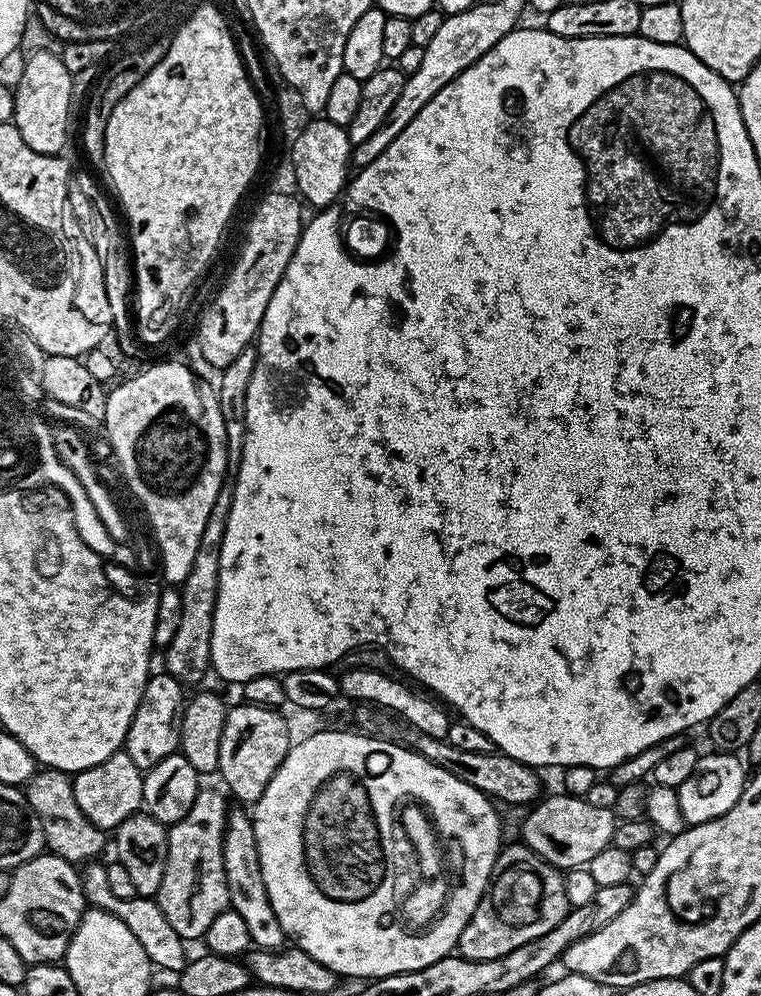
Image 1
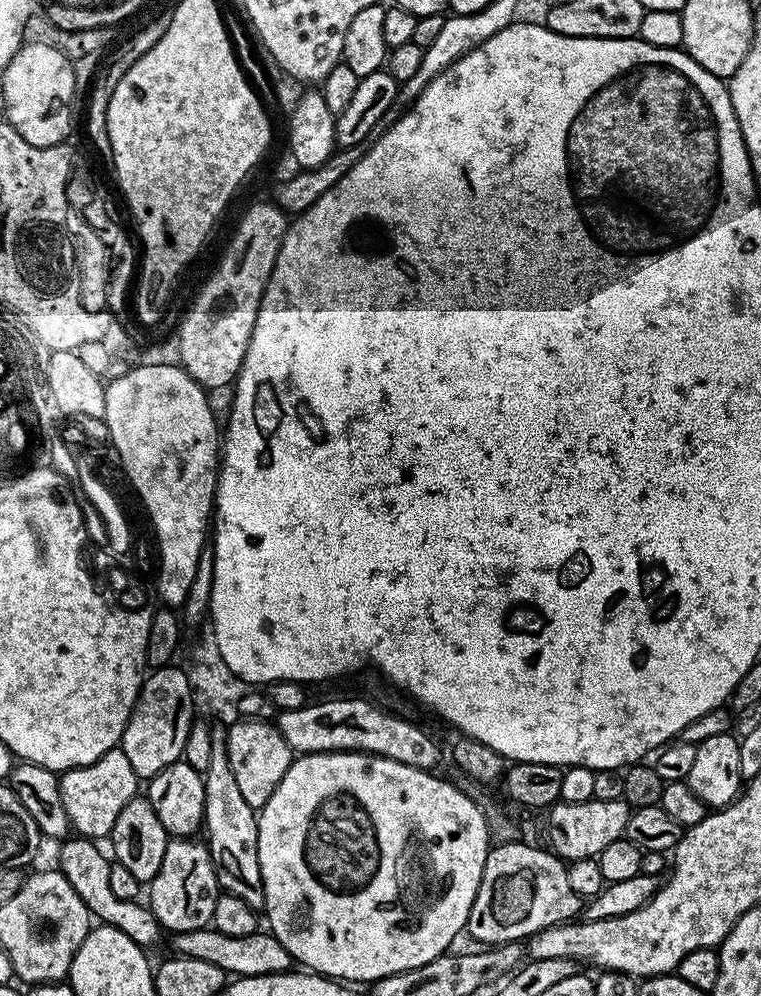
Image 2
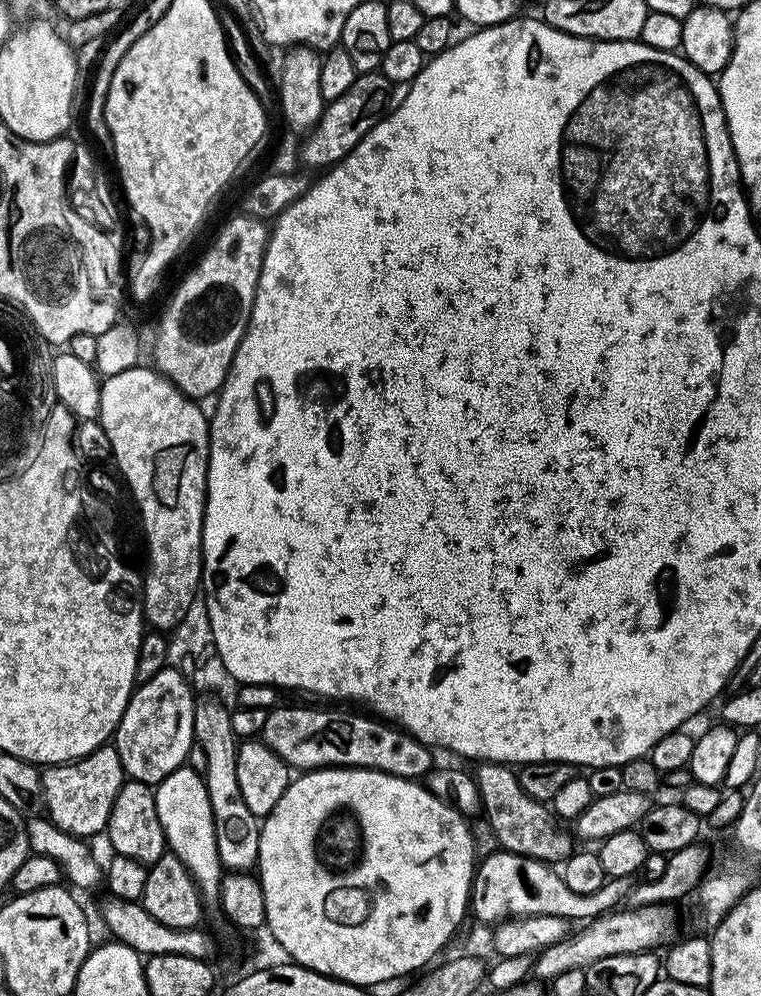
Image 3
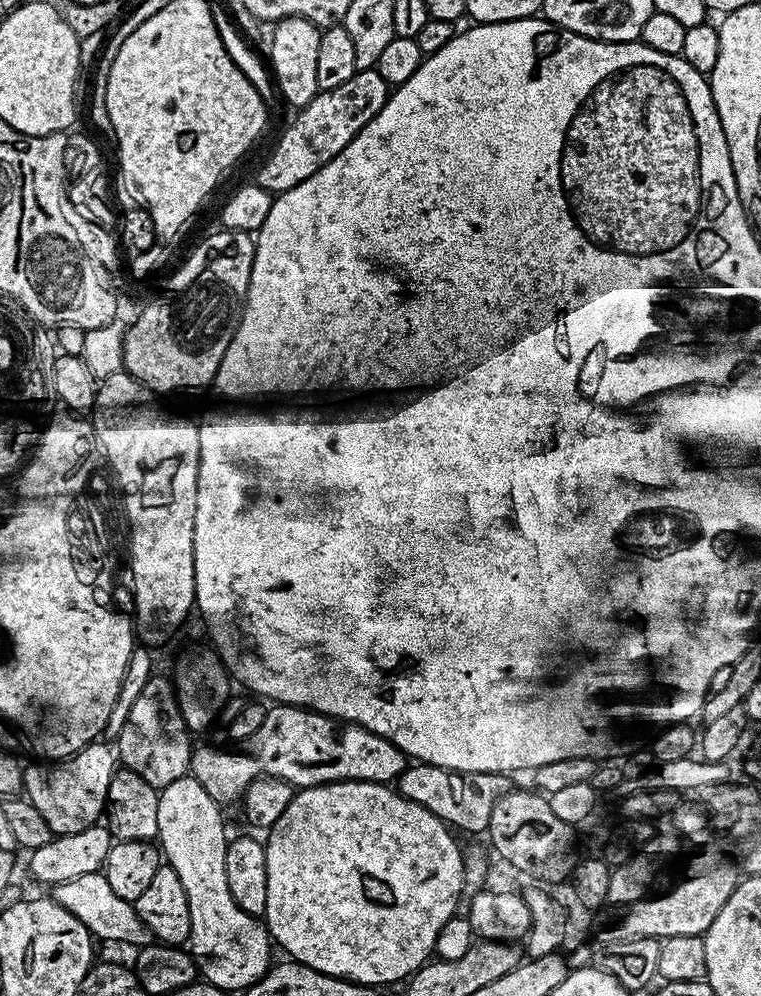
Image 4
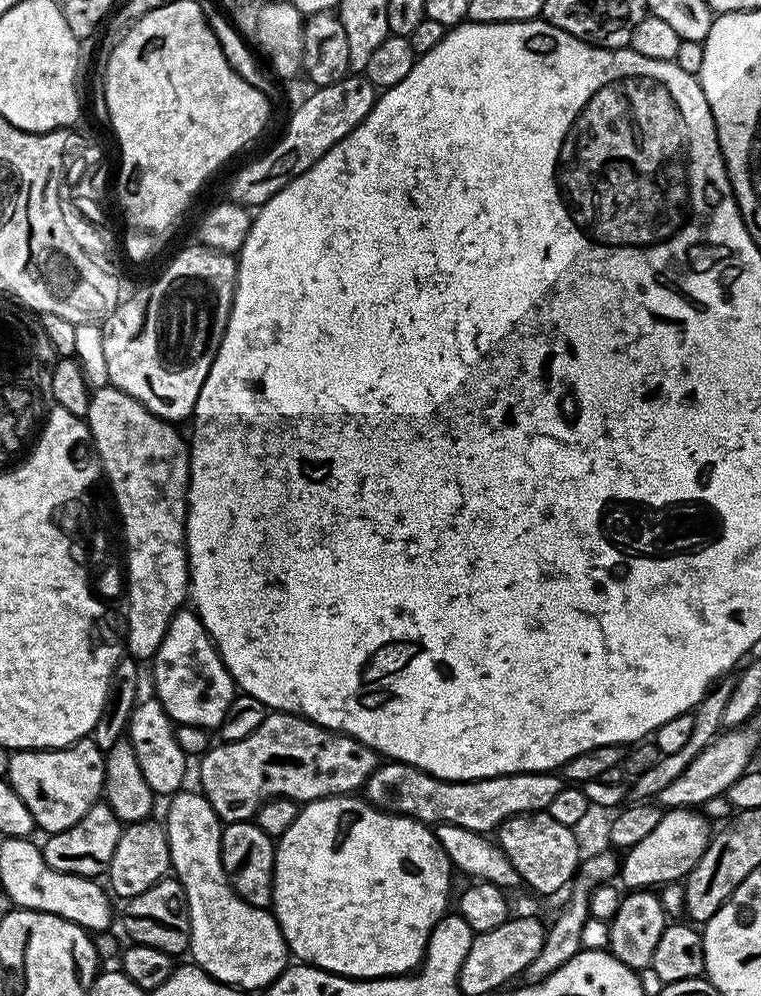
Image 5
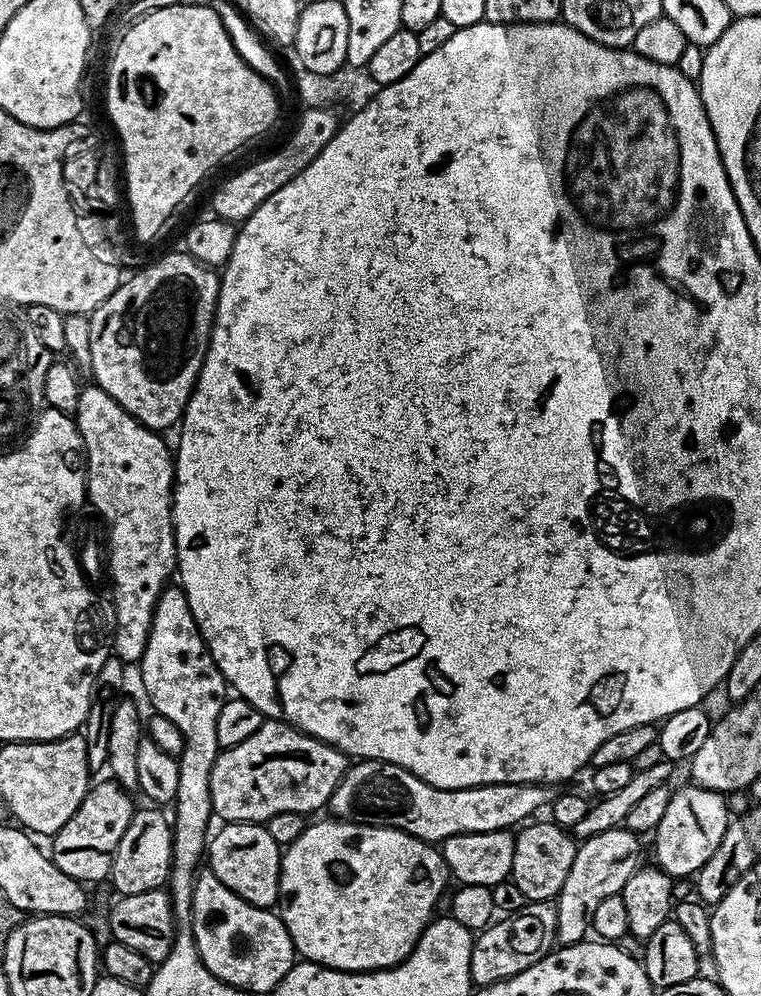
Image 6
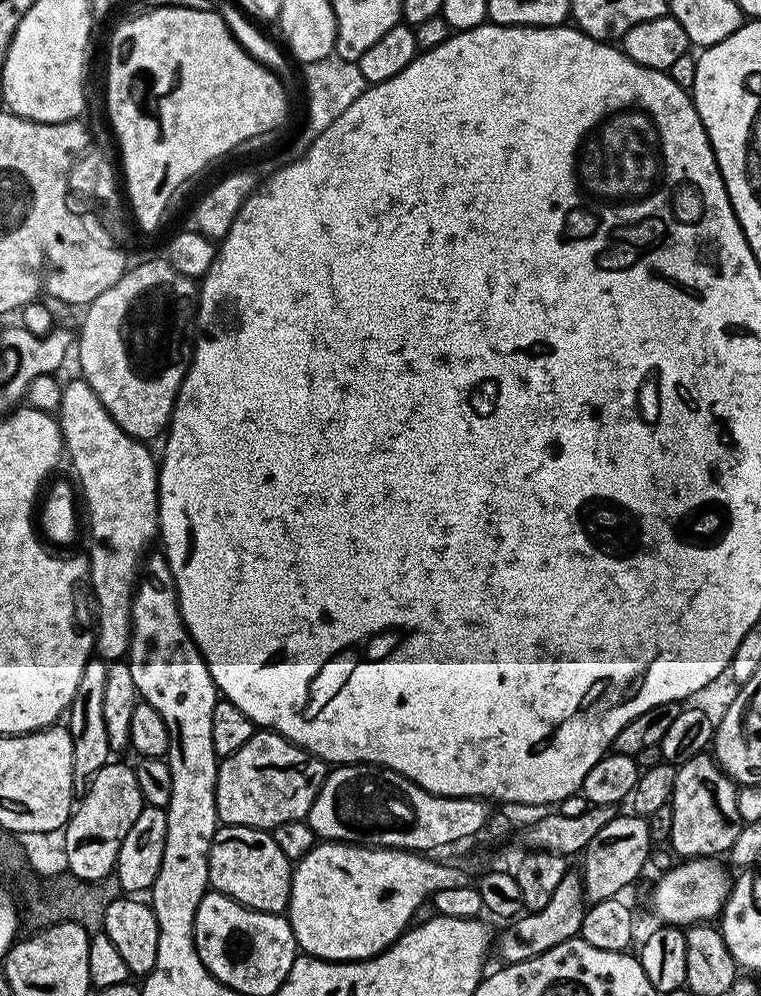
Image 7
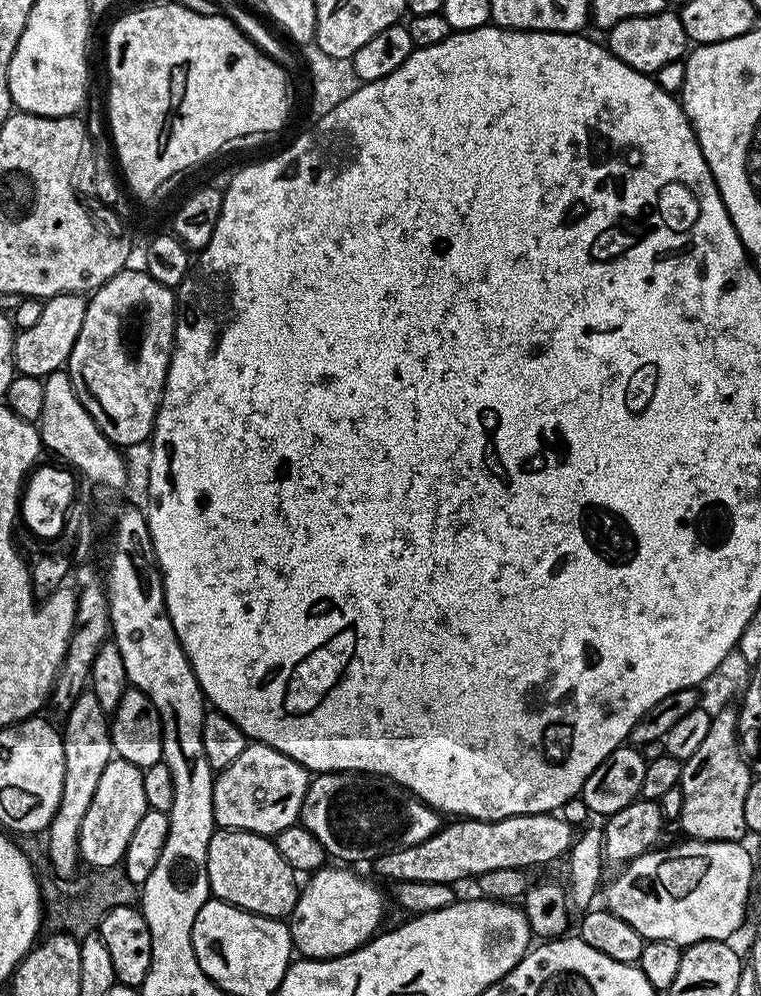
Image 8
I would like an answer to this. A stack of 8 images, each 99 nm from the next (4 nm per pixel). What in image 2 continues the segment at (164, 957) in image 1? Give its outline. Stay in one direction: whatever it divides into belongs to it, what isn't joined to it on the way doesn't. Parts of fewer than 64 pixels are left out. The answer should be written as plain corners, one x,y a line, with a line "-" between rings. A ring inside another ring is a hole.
79,834
65,839
59,845
59,848
61,847
59,871
64,873
70,886
74,886
74,894
78,894
78,898
82,898
89,913
95,919
97,916
97,921
109,924
111,928
122,930
122,934
129,936
139,948
151,950
159,942
160,935
162,935
160,923
156,921
156,916
152,913
151,908
136,900
118,898
110,890
110,870
113,861
109,859
106,852
106,857
104,857
103,850
96,844
99,843
95,839
85,838

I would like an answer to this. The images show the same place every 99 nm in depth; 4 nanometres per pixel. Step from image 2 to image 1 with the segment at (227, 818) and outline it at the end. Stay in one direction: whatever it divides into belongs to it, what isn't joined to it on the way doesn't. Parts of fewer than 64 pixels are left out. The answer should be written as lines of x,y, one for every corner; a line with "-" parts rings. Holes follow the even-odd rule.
229,811
222,842
222,860
226,870
226,886
231,911
237,912
246,922
253,945
256,948
269,950
283,949
286,937
274,914
274,906
270,906
270,894
266,894
266,882
262,878
262,862
258,854
258,838
254,838
252,817
247,811

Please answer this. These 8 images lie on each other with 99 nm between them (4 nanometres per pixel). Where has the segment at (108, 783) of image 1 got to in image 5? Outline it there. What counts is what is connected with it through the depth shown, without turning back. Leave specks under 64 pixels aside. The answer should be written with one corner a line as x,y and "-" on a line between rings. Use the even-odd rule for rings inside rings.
85,738
69,748
25,748
16,750
8,757
8,785
26,802
37,829
44,834
61,832
78,822
101,799
104,791
104,752
96,741

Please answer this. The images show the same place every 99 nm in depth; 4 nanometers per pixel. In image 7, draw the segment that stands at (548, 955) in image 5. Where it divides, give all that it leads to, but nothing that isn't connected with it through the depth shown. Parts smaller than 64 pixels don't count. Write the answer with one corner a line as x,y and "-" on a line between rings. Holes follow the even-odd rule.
617,814
599,834
594,834
585,846
582,859
582,879
584,881
584,899
588,904
597,904
603,900
615,900
623,888
628,888
644,872
648,864
648,855
654,851
648,821
635,814

